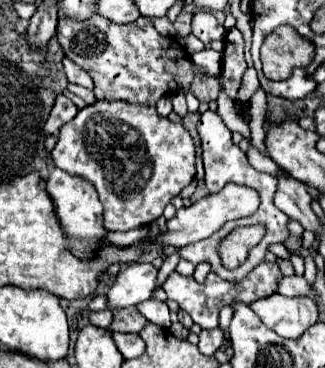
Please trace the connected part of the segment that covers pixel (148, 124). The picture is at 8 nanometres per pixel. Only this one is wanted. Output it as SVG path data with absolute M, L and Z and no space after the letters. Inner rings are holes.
M94 102L78 112L74 120L64 124L58 134L58 144L52 150L56 168L80 176L94 184L100 202L104 206L106 230L126 232L138 226L146 226L158 220L174 196L188 186L196 174L194 170L194 142L182 124L174 124L168 118L158 116L154 106L136 106L124 102Z

